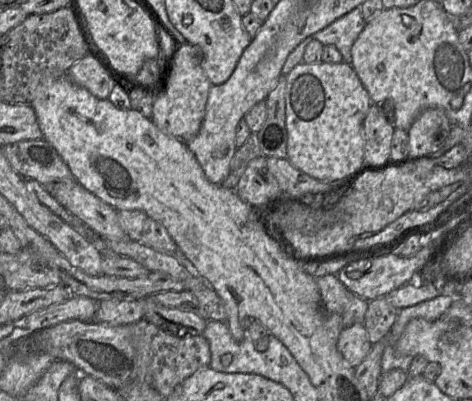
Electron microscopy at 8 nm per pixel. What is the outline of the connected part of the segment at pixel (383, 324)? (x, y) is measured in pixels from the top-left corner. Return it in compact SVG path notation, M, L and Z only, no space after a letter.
M384 297L370 301L365 314L364 326L373 345L385 338L395 322L398 309Z

